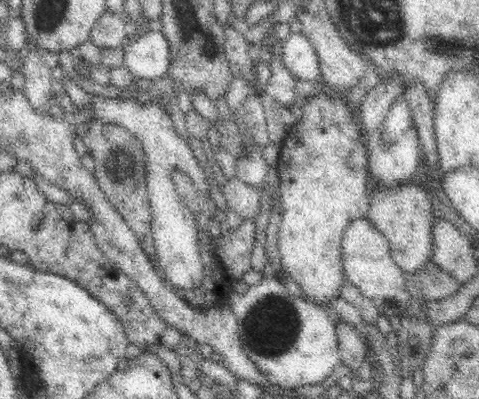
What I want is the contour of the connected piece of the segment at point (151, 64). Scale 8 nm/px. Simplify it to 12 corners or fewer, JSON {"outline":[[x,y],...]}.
{"outline":[[162,31],[126,42],[124,65],[139,79],[164,79],[172,68]]}

